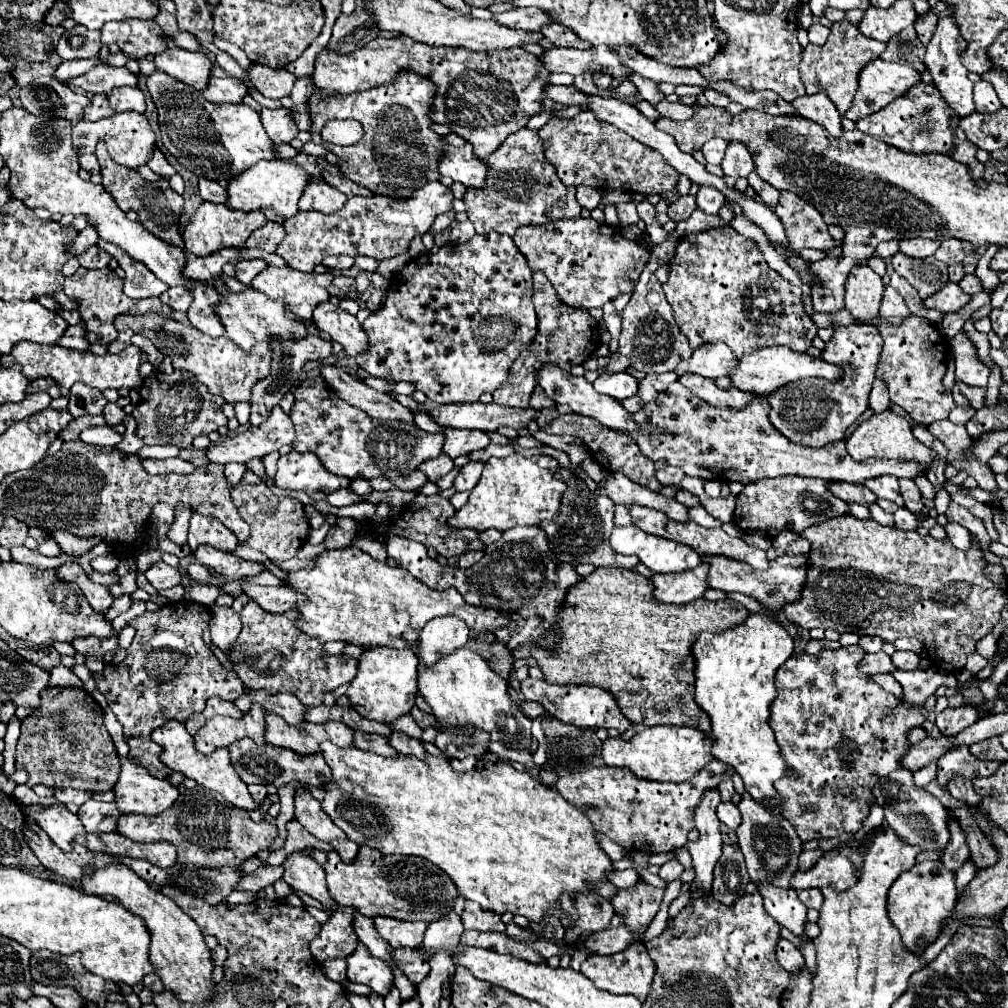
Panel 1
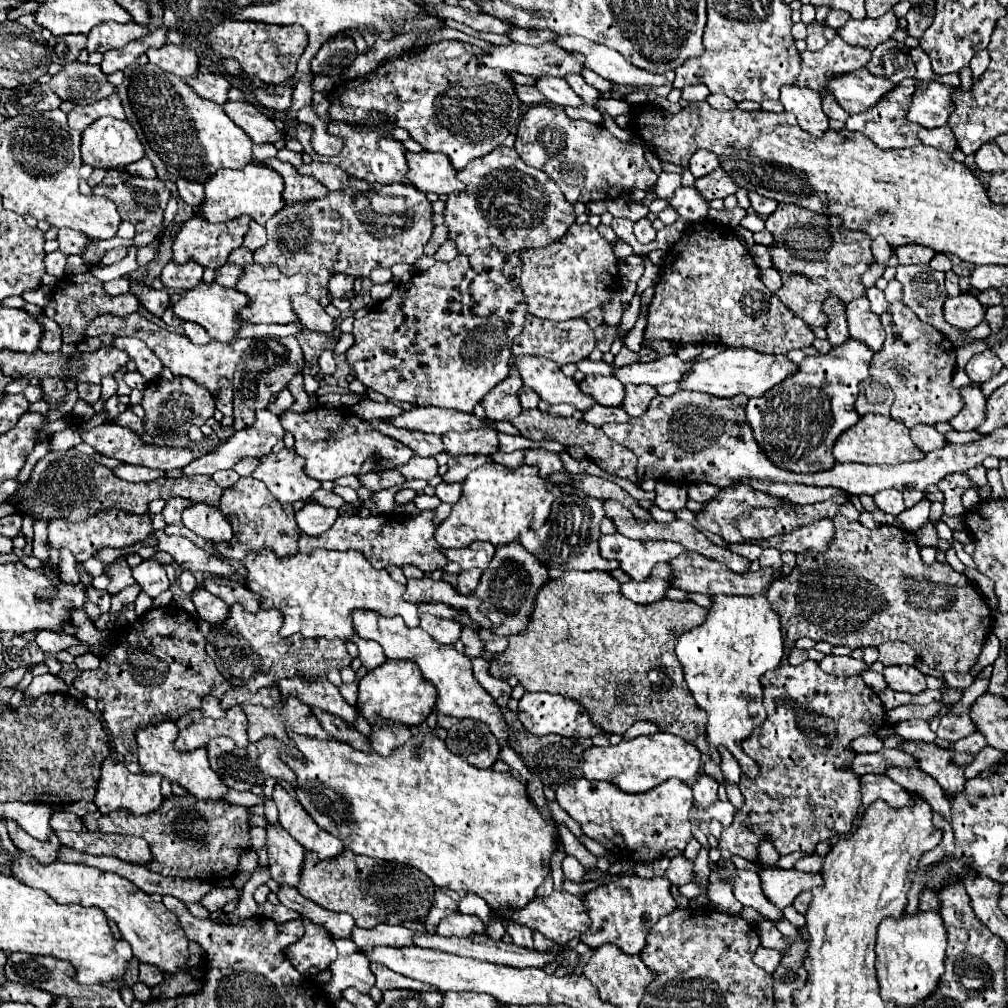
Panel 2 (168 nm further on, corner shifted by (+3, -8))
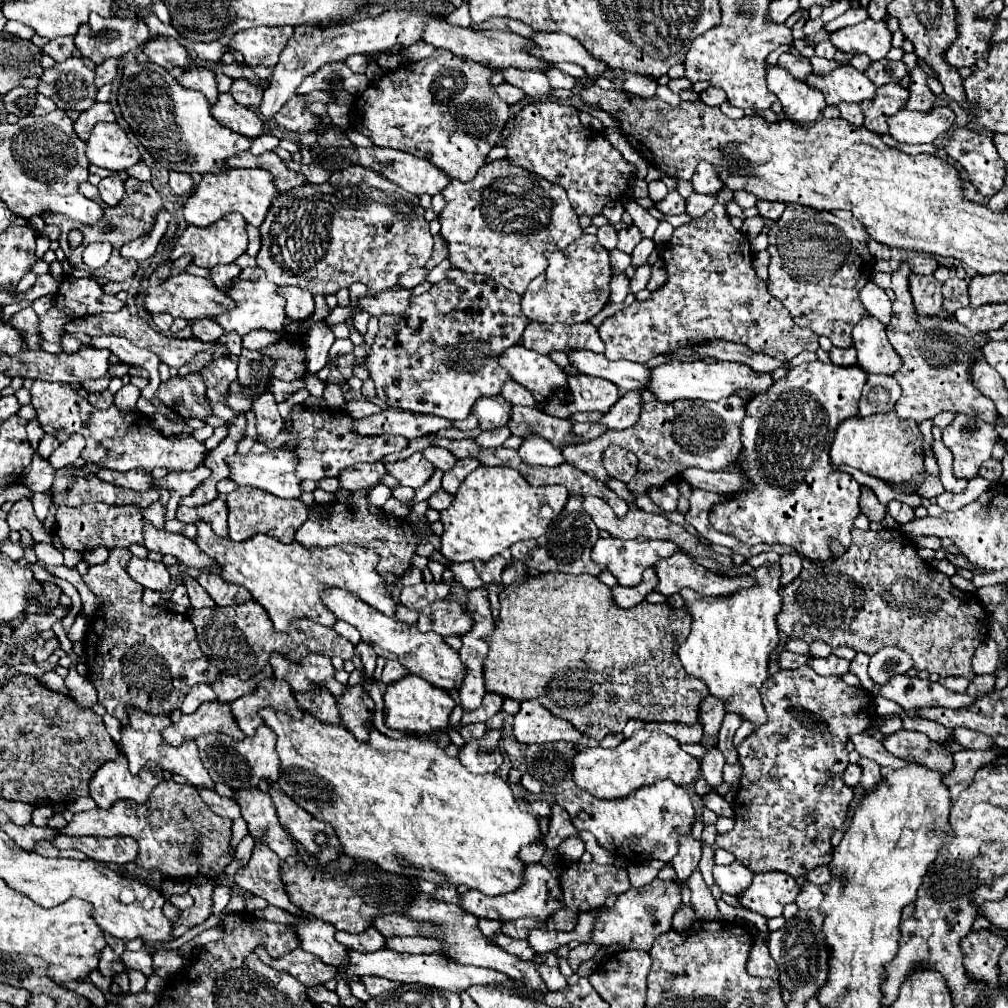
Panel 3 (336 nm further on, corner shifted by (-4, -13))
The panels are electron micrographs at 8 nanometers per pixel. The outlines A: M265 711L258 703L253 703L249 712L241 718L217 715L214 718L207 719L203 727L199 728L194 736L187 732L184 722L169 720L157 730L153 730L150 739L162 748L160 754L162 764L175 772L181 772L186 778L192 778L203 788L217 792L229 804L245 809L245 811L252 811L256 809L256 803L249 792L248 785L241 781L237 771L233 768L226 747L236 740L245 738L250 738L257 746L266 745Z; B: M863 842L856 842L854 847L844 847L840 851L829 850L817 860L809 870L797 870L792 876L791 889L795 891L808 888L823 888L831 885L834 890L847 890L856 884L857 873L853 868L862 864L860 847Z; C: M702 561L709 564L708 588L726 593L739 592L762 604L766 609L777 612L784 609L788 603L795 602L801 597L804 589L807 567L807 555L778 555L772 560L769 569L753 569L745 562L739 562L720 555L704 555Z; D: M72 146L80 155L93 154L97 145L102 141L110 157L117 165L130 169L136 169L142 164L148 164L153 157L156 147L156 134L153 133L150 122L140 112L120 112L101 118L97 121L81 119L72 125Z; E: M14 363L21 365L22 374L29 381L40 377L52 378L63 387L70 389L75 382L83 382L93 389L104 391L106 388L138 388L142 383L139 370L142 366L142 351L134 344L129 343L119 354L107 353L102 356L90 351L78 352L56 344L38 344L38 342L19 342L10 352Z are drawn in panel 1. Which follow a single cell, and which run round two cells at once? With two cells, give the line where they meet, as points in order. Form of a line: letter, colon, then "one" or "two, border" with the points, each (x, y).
A: two, border (193, 736), (193, 746), (203, 754), (209, 753), (221, 746), (225, 747)
B: one
C: one
D: one
E: one

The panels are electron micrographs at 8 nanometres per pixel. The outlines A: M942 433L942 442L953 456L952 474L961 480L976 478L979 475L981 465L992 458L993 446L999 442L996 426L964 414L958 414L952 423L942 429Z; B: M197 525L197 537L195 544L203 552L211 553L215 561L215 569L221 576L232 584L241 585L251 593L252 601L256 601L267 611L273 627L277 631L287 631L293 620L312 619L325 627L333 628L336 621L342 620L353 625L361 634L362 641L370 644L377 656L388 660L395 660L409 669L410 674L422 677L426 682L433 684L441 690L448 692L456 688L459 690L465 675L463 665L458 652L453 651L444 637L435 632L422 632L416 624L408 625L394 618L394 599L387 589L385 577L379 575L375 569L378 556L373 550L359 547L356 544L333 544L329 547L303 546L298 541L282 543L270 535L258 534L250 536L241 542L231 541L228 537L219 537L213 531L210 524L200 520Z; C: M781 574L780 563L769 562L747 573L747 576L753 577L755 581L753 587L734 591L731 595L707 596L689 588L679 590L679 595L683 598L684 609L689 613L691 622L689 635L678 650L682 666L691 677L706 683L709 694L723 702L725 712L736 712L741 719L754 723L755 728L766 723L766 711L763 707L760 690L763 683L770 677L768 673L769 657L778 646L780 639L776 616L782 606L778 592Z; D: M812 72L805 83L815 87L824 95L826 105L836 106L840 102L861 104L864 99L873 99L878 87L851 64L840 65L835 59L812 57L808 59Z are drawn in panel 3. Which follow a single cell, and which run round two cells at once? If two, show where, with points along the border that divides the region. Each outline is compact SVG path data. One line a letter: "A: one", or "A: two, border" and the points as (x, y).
A: one
B: two, border (393, 618), (381, 613), (344, 587), (328, 586), (320, 593), (320, 600), (338, 619)
C: one
D: two, border (839, 64), (825, 73), (812, 72)

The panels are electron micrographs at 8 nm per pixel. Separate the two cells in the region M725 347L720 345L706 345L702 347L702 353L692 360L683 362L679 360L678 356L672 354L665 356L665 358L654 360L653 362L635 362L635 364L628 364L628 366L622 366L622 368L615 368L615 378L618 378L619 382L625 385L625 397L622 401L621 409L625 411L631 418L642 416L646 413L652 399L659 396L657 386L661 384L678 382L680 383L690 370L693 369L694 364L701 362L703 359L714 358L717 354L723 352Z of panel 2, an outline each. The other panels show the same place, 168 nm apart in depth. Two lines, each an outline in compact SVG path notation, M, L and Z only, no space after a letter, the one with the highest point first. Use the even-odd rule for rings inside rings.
M706 345L702 347L702 353L692 360L683 362L678 356L672 354L653 362L635 362L622 368L615 368L615 378L624 385L649 385L660 386L661 384L678 382L680 383L694 364L703 359L714 358L723 352L725 347L720 345Z
M625 385L625 397L621 409L631 418L642 416L646 413L652 399L659 396L658 390L649 385Z

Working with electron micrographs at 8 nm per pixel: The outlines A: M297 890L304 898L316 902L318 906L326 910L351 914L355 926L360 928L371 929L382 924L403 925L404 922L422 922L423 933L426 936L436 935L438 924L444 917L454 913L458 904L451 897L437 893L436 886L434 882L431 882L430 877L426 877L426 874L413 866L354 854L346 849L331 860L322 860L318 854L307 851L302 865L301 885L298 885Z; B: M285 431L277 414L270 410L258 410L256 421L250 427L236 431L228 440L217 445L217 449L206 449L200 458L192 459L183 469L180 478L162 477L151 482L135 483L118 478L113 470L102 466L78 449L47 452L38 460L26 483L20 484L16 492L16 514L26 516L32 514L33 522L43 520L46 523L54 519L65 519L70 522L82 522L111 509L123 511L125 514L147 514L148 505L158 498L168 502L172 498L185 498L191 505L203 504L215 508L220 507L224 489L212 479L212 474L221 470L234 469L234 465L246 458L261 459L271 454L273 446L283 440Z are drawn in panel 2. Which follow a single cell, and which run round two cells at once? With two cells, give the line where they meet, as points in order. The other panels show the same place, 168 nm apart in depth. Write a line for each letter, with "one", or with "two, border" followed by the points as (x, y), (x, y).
A: two, border (436, 892), (433, 895), (432, 907), (423, 923)
B: two, border (183, 475), (207, 474), (211, 476)

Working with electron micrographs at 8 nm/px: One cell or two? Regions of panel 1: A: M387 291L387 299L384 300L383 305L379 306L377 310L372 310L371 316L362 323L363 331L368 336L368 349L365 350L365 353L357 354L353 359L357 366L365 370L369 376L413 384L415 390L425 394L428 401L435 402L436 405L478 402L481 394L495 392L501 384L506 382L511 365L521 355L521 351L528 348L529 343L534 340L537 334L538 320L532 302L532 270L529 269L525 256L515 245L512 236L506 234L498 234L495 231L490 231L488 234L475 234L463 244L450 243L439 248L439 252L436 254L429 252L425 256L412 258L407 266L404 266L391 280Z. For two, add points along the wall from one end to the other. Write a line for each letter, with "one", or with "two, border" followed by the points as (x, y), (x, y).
A: one

